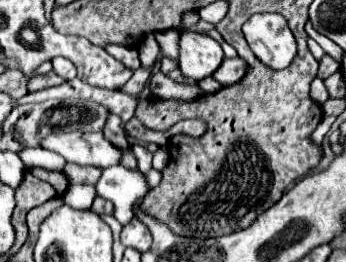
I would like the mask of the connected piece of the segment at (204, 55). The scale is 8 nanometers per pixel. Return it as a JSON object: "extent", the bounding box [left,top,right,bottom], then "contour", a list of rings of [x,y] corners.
{"extent":[178,32,222,80],"contour":[[[182,32],[180,34],[180,58],[178,66],[186,78],[202,80],[212,76],[222,64],[222,48],[208,34]]]}

